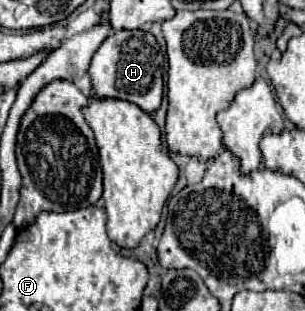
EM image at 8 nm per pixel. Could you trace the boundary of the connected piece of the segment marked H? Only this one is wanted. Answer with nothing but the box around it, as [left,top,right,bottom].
[91,30,163,114]

